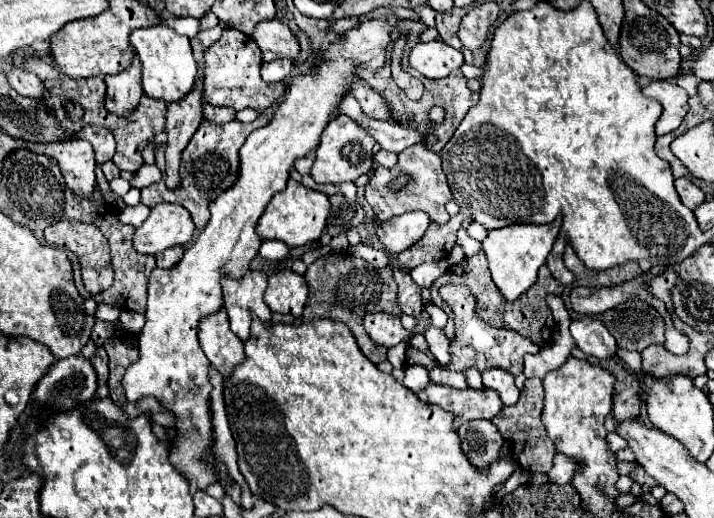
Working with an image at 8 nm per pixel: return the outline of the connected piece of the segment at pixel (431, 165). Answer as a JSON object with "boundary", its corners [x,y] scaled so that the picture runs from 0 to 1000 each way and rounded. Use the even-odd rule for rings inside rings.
{"boundary":[[[591,274],[591,278],[583,278],[566,293],[557,297],[557,317],[552,324],[538,324],[538,320],[529,320],[515,355],[513,355],[513,386],[515,394],[521,398],[524,405],[524,417],[529,429],[541,429],[543,421],[549,417],[557,417],[557,413],[569,413],[569,409],[577,409],[577,405],[591,405],[602,417],[605,429],[611,432],[622,432],[630,425],[630,413],[625,409],[622,394],[627,386],[633,386],[633,371],[627,363],[627,351],[625,351],[625,336],[619,332],[619,320],[616,320],[616,301],[605,290],[599,290],[599,282]],[[560,340],[571,340],[574,347],[560,363],[560,367],[549,367],[546,363],[546,351],[560,344]]]}

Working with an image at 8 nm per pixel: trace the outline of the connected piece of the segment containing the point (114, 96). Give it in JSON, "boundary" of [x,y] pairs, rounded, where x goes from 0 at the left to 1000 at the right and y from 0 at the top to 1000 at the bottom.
{"boundary":[[[188,108],[182,131],[148,147],[146,151],[151,174],[148,174],[148,212],[154,220],[162,220],[168,228],[176,228],[179,220],[185,220],[185,212],[190,212],[190,205],[196,201],[196,189],[202,185],[199,166],[196,166],[196,116]]]}

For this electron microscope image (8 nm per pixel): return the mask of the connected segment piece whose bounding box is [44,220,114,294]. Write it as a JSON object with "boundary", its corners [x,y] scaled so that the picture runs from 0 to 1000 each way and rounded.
{"boundary":[[[84,425],[70,432],[62,444],[62,459],[67,471],[73,475],[84,475],[92,483],[101,483],[109,490],[112,502],[112,521],[115,521],[115,541],[118,552],[126,568],[137,568],[148,556],[157,552],[160,541],[160,525],[154,514],[154,483],[151,483],[151,463],[140,452],[140,444],[134,444],[134,436],[129,432],[118,432],[118,429],[98,429],[98,425]]]}

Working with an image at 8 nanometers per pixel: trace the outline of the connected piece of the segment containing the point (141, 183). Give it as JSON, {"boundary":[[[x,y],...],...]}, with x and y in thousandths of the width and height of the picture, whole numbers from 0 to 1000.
{"boundary":[[[202,317],[202,320],[190,332],[190,340],[182,347],[182,355],[185,355],[188,363],[202,363],[202,359],[210,359],[210,355],[221,351],[224,344],[227,344],[227,336],[224,336],[224,328],[221,328],[218,320]]]}

